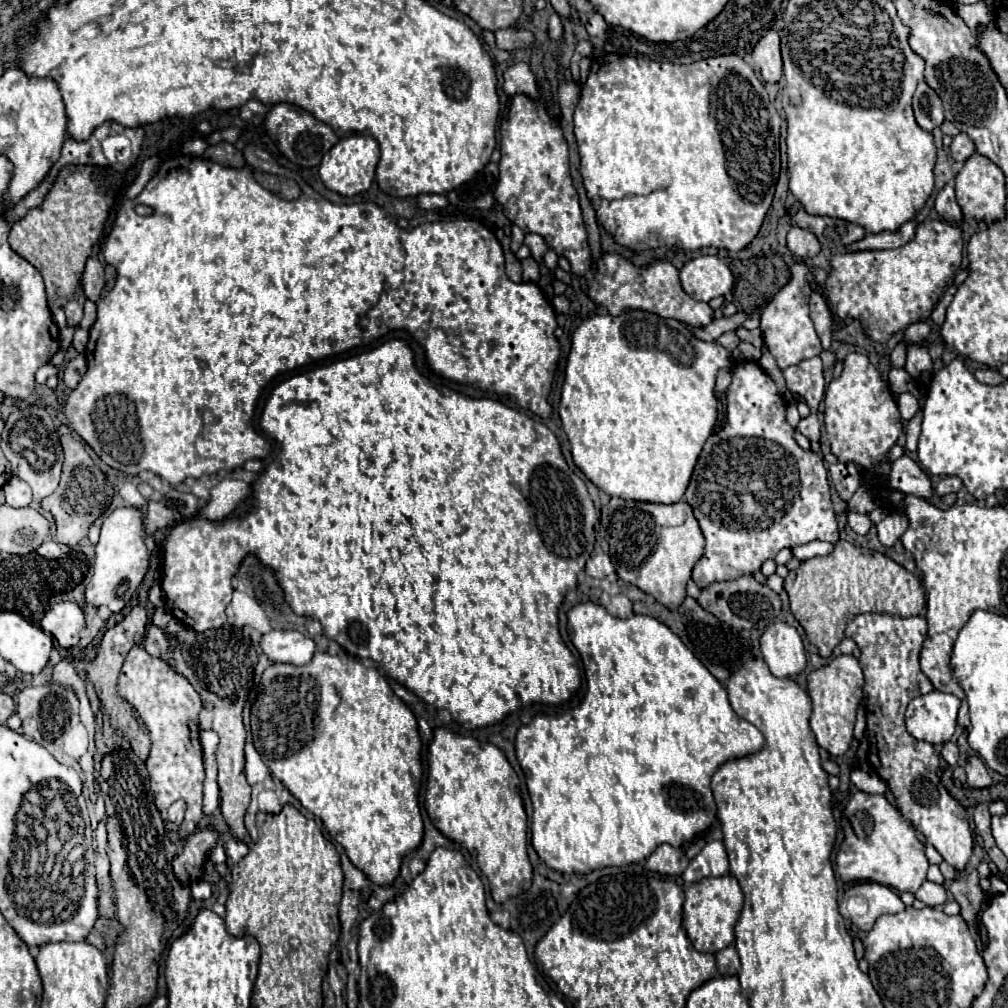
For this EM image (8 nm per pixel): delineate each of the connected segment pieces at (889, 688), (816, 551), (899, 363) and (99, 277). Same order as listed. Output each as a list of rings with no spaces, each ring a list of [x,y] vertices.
[[[859,614],[845,630],[859,650],[859,664],[865,674],[863,704],[867,720],[867,740],[871,742],[869,762],[875,772],[887,782],[895,796],[897,808],[903,818],[925,836],[929,844],[943,856],[945,862],[959,872],[965,868],[971,850],[973,836],[967,820],[967,810],[947,792],[939,778],[939,754],[923,740],[915,740],[903,722],[907,704],[921,694],[933,690],[933,684],[919,668],[919,652],[927,636],[927,620],[923,616],[891,616],[891,614]]]
[[[807,542],[793,548],[793,556],[799,560],[809,560],[815,556],[827,556],[833,550],[833,544],[829,542]]]
[[[897,344],[891,352],[891,358],[889,358],[891,368],[905,368],[905,360],[907,360],[907,356],[903,354],[903,344]]]
[[[91,256],[87,260],[85,272],[83,272],[83,290],[85,296],[91,300],[97,300],[101,294],[105,280],[103,280],[103,262],[99,262],[95,256]]]

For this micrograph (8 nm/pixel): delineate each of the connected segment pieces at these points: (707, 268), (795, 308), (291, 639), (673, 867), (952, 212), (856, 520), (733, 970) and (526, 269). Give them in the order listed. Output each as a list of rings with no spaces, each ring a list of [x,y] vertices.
[[[699,256],[679,270],[683,290],[701,302],[731,294],[735,278],[727,264],[717,256]]]
[[[803,264],[791,268],[791,280],[779,290],[779,294],[761,312],[761,332],[769,352],[775,356],[781,370],[787,366],[801,364],[821,352],[821,340],[815,334],[809,318],[809,294],[811,294],[811,272]]]
[[[271,630],[259,640],[261,650],[271,662],[307,664],[315,654],[315,642],[297,630]]]
[[[661,844],[645,862],[645,868],[659,872],[659,874],[671,874],[679,876],[689,864],[689,858],[681,848],[675,848],[671,844]]]
[[[945,184],[939,190],[939,194],[935,198],[935,210],[947,222],[961,222],[961,208],[955,200],[955,192],[953,192],[951,184]]]
[[[847,512],[847,524],[859,536],[865,536],[871,528],[871,520],[865,514],[857,514],[857,512]]]
[[[733,944],[723,948],[723,950],[719,950],[715,954],[715,958],[717,958],[717,968],[719,968],[721,976],[737,976],[739,974],[741,962],[739,962],[739,954],[737,954]]]
[[[533,258],[521,260],[521,268],[523,268],[523,280],[525,282],[539,282],[539,264]]]

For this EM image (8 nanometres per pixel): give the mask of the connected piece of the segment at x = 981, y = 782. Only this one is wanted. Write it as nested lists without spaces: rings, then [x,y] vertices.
[[[973,756],[973,758],[967,760],[965,772],[967,772],[967,784],[971,788],[987,788],[987,786],[993,784],[993,780],[991,780],[991,776],[987,772],[987,766],[977,756]]]

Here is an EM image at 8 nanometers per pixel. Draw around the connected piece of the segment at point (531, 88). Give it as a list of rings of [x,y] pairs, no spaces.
[[[513,62],[505,72],[503,72],[503,92],[507,96],[513,96],[517,92],[537,96],[535,88],[535,76],[529,68],[527,62]]]

